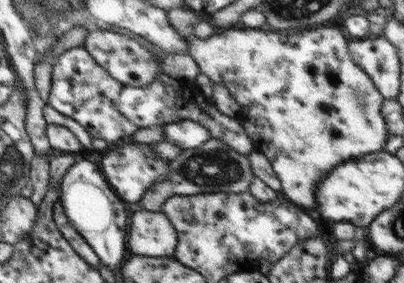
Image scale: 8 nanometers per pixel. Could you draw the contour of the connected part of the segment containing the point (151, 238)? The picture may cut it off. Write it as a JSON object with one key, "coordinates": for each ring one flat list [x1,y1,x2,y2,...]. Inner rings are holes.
{"coordinates":[[135,210,129,247,132,253,149,257,169,257,176,253,179,232,163,211]]}

